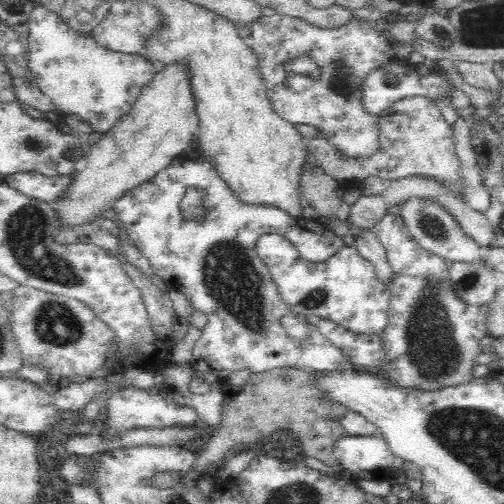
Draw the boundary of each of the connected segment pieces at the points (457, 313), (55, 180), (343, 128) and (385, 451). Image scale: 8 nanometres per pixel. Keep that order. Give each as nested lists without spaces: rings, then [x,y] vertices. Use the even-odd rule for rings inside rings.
[[[401,216],[380,219],[380,222],[369,230],[386,248],[386,256],[392,269],[394,280],[390,284],[391,300],[388,312],[388,321],[385,330],[380,334],[383,344],[388,351],[389,364],[378,370],[386,370],[382,374],[391,382],[416,389],[436,390],[443,386],[462,384],[472,380],[473,358],[484,352],[486,333],[486,314],[490,306],[468,306],[452,292],[452,287],[447,279],[449,263],[443,258],[424,250],[410,234]]]
[[[37,172],[6,175],[1,182],[28,198],[57,204],[61,192],[70,184],[72,176],[44,176]]]
[[[278,13],[269,17],[262,15],[256,19],[250,26],[246,40],[257,56],[264,88],[278,116],[292,124],[310,124],[320,129],[325,139],[348,158],[362,160],[380,152],[380,120],[378,116],[364,112],[360,83],[370,71],[380,68],[384,63],[409,62],[409,54],[413,51],[412,46],[391,40],[387,34],[379,34],[372,22],[367,23],[362,18],[352,18],[346,26],[340,26],[340,28],[326,29],[312,26],[299,18]],[[302,53],[310,53],[310,56],[316,59],[316,63],[322,69],[320,80],[312,80],[308,75],[293,73],[285,68],[285,62],[288,59]]]
[[[378,435],[344,436],[335,443],[336,460],[355,475],[401,469],[403,459],[390,453],[386,440]]]

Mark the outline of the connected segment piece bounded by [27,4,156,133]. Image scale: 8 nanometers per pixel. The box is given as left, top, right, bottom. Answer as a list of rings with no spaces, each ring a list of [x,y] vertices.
[[[38,4],[27,24],[28,68],[36,86],[51,98],[56,111],[80,117],[99,133],[106,132],[126,116],[156,73],[146,57],[102,48],[90,35],[72,32],[55,12]]]

